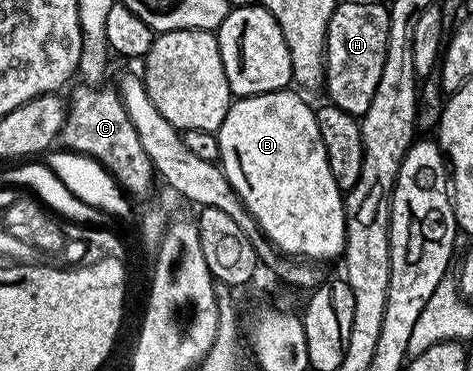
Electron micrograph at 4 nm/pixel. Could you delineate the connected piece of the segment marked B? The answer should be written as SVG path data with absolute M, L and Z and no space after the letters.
M287 87L264 95L234 99L217 131L218 161L234 193L258 224L258 230L279 254L323 263L345 254L346 207L343 190L339 189L336 179L332 179L332 167L328 167L320 127L316 127L316 112L301 96L305 97Z

